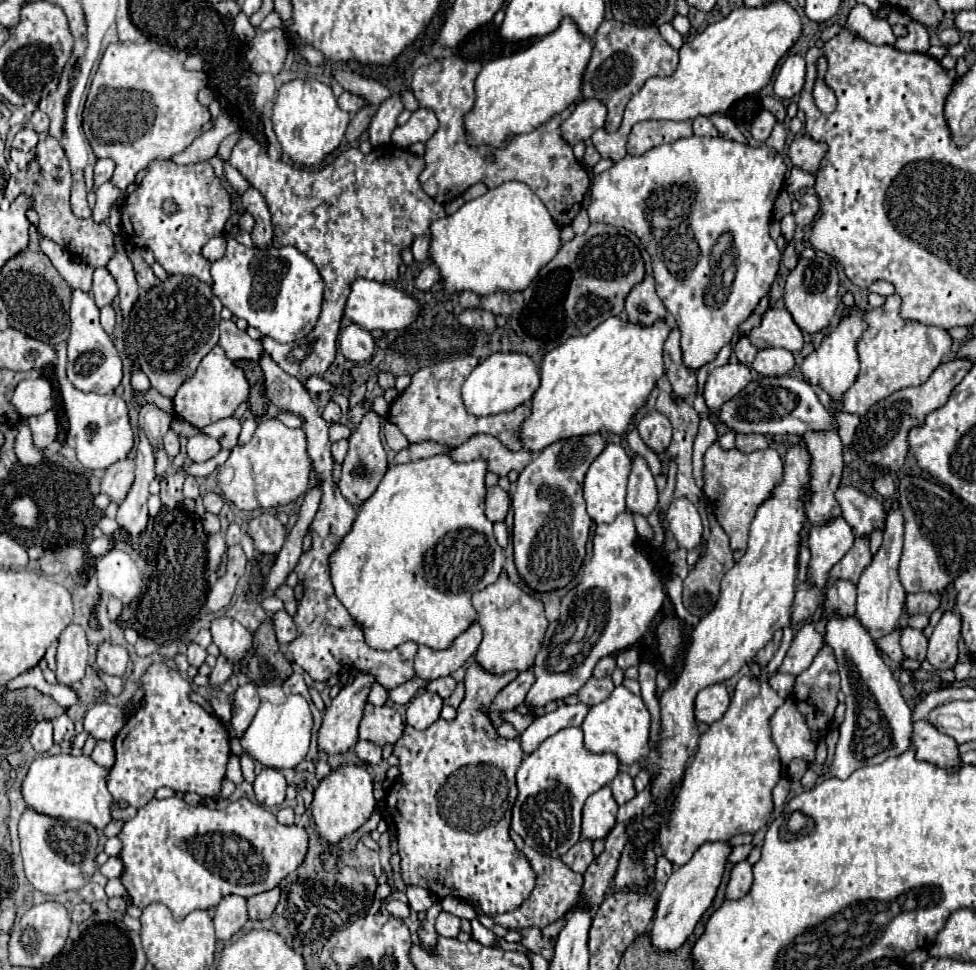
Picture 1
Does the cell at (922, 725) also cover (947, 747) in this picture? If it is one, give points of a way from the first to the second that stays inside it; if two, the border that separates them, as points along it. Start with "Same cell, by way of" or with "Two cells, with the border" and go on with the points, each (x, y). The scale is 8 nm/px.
Same cell, by way of (934, 738)

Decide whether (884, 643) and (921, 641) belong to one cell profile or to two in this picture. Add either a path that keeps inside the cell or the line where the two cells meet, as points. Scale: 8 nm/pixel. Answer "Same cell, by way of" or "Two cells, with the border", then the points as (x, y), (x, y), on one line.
Two cells, with the border (901, 630), (900, 645), (903, 654), (906, 657)

